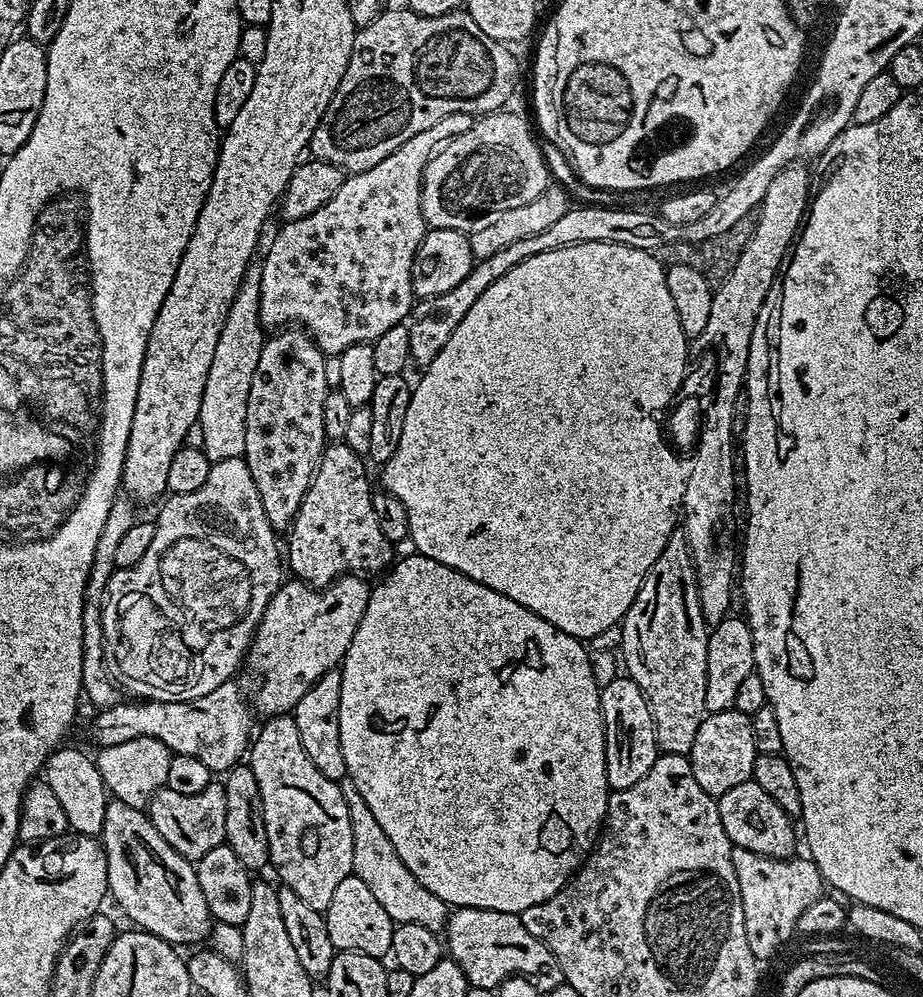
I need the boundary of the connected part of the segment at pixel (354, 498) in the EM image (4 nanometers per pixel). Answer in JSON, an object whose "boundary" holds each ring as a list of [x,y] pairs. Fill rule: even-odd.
{"boundary":[[[332,442],[325,447],[312,476],[310,486],[306,490],[306,498],[302,498],[302,506],[298,506],[298,514],[287,529],[288,548],[286,544],[286,564],[292,567],[291,575],[313,588],[326,588],[339,576],[353,574],[383,573],[393,563],[394,545],[388,541],[386,534],[378,527],[378,517],[374,514],[372,498],[374,489],[368,485],[368,472],[364,469],[365,461],[359,453],[350,450],[343,442]]]}

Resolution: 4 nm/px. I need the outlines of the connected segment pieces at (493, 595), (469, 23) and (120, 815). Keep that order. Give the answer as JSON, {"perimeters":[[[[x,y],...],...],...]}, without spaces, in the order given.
{"perimeters":[[[[419,554],[404,556],[395,561],[387,569],[384,581],[380,585],[372,588],[372,593],[366,606],[366,614],[362,614],[362,622],[358,622],[358,630],[346,650],[342,667],[339,669],[342,678],[342,694],[340,695],[340,741],[342,742],[342,758],[346,758],[347,779],[354,782],[358,794],[370,806],[370,814],[378,818],[378,826],[386,830],[386,838],[398,850],[398,858],[406,862],[410,874],[430,890],[438,898],[442,898],[445,904],[456,908],[481,908],[482,910],[498,910],[499,912],[515,912],[517,914],[530,910],[530,906],[538,906],[538,902],[546,902],[558,890],[563,888],[572,879],[577,868],[588,858],[588,853],[592,851],[604,823],[604,815],[608,812],[608,797],[610,789],[608,787],[608,771],[606,770],[606,742],[604,741],[604,723],[602,722],[602,710],[600,709],[600,689],[601,685],[596,683],[594,674],[590,670],[590,652],[587,647],[576,637],[558,630],[546,618],[526,610],[526,606],[518,606],[506,594],[498,594],[498,590],[490,590],[490,586],[482,586],[466,574],[454,570],[450,566],[442,566],[442,562],[434,562],[434,558],[426,558]]],[[[407,6],[389,7],[374,22],[359,29],[354,38],[350,62],[342,82],[333,94],[330,106],[312,131],[310,152],[315,159],[355,174],[378,166],[382,158],[390,158],[402,142],[410,142],[414,134],[430,130],[434,122],[450,118],[450,114],[466,114],[473,118],[498,112],[516,88],[516,60],[501,41],[482,34],[478,22],[467,11],[457,10],[441,16],[423,16]]],[[[115,798],[109,799],[106,806],[106,818],[102,822],[102,830],[98,837],[104,853],[106,854],[106,870],[108,871],[108,890],[111,899],[116,899],[116,904],[133,920],[137,929],[154,934],[158,938],[162,938],[166,943],[173,946],[181,946],[180,944],[196,944],[200,939],[207,937],[210,932],[210,917],[208,914],[208,907],[206,906],[206,898],[202,898],[202,886],[198,886],[198,878],[196,877],[196,870],[193,861],[188,857],[178,854],[170,846],[170,842],[166,842],[166,838],[162,838],[162,834],[158,834],[158,830],[154,830],[152,821],[148,819],[147,815],[141,809],[134,806],[126,806],[126,802],[117,800]]]]}

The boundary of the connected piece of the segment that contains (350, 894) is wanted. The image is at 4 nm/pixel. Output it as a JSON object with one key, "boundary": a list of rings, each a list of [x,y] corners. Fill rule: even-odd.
{"boundary":[[[355,874],[342,878],[334,889],[334,898],[330,898],[330,906],[323,913],[326,928],[329,930],[330,941],[336,950],[341,952],[361,952],[377,958],[384,958],[392,951],[392,929],[394,922],[378,898],[366,887],[366,882]]]}

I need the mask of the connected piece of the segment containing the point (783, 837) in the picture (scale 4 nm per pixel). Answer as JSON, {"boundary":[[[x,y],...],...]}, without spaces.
{"boundary":[[[752,779],[742,782],[742,786],[734,786],[734,790],[726,790],[726,794],[718,797],[718,803],[722,826],[735,847],[754,850],[763,856],[773,856],[775,860],[783,860],[795,853],[792,851],[796,848],[798,828],[792,825],[795,824],[793,817],[788,816],[786,810],[782,810],[782,806],[778,806],[778,802],[774,802],[774,798],[770,798],[770,794],[766,794],[766,790],[762,790],[762,786],[758,786]]]}

